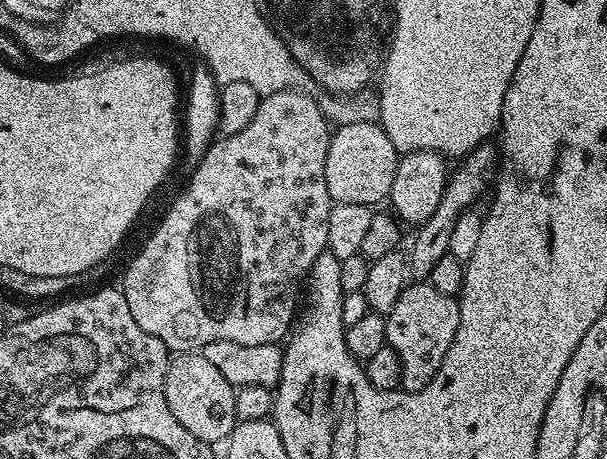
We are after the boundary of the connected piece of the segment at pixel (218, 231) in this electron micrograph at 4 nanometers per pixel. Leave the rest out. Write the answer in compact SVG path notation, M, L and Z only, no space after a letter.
M285 90L265 95L259 101L256 116L252 116L252 121L240 132L236 132L236 136L219 137L211 143L207 154L193 167L194 175L186 191L171 204L170 211L163 216L154 235L131 260L120 283L122 295L128 300L128 308L144 332L152 332L152 336L156 336L156 340L164 343L171 352L198 352L203 346L212 344L212 340L232 340L235 344L278 344L289 335L300 310L300 291L312 264L327 249L328 216L332 203L328 196L328 180L324 176L324 168L328 160L331 133L331 123L327 115L326 118L322 115L316 99L309 98L302 90Z

